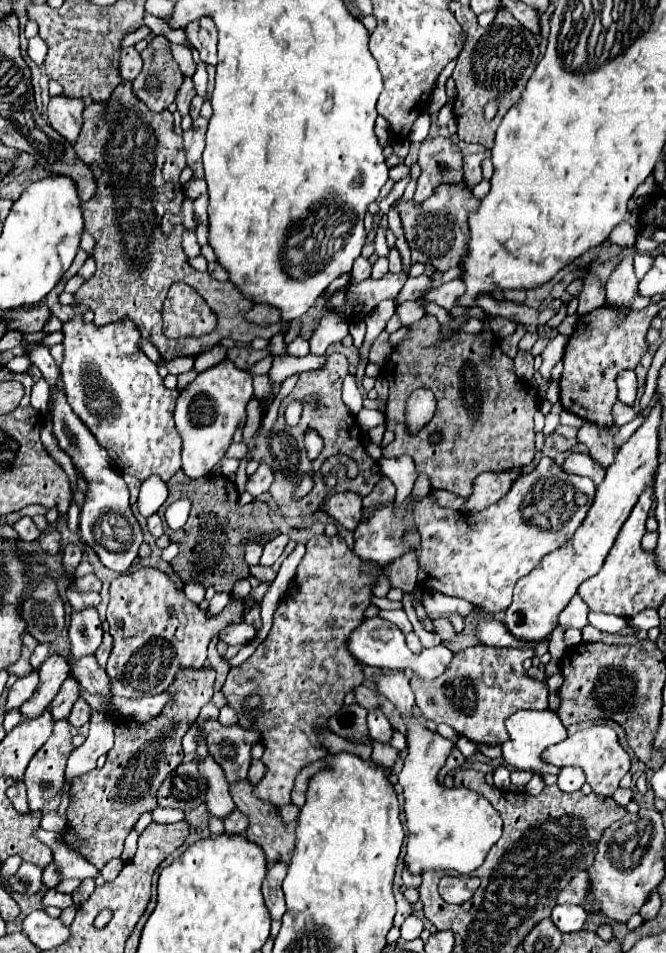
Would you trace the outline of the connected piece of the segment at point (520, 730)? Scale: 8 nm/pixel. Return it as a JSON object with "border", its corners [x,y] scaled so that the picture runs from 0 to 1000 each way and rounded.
{"border":[[[778,745],[766,753],[760,753],[757,760],[763,766],[763,776],[751,785],[754,785],[754,795],[763,804],[775,808],[796,808],[796,810],[811,810],[811,812],[820,812],[820,810],[838,812],[835,804],[817,804],[817,800],[808,800],[808,791],[814,791],[814,787],[820,787],[829,781],[844,779],[853,772],[838,749],[832,749],[829,745],[811,745],[811,747],[808,745]]]}

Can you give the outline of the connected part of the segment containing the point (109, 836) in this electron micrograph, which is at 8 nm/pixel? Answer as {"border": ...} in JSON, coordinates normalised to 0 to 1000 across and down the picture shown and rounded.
{"border":[[[303,701],[303,703],[273,703],[273,707],[267,707],[267,711],[258,716],[258,720],[252,722],[252,726],[261,730],[261,735],[255,739],[249,739],[249,743],[243,745],[243,749],[219,760],[201,758],[201,756],[183,756],[171,762],[171,783],[162,789],[159,802],[150,808],[135,808],[123,814],[114,814],[108,818],[108,829],[105,829],[105,848],[99,850],[99,858],[102,858],[102,871],[108,871],[117,879],[120,886],[111,888],[105,884],[99,884],[111,894],[117,894],[123,900],[129,900],[132,905],[138,905],[144,911],[153,911],[162,902],[168,900],[180,900],[183,896],[183,886],[189,881],[189,877],[195,875],[195,871],[201,869],[201,865],[207,863],[213,852],[228,852],[237,844],[234,844],[234,829],[240,827],[240,823],[246,821],[246,816],[273,800],[273,770],[279,770],[279,762],[285,762],[285,758],[291,758],[300,749],[300,743],[318,732],[321,728],[321,703]]]}

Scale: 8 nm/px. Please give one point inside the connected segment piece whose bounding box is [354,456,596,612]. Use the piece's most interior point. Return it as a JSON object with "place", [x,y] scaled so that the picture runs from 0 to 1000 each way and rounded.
{"place":[719,584]}

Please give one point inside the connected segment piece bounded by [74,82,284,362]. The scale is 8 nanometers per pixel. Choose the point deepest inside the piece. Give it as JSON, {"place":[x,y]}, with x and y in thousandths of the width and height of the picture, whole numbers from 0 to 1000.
{"place":[204,167]}

